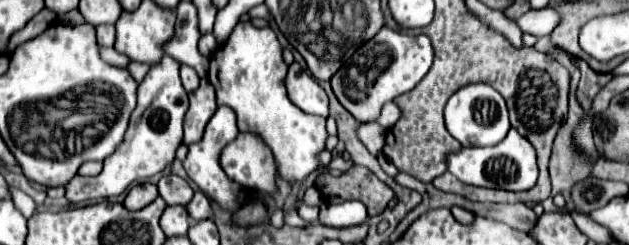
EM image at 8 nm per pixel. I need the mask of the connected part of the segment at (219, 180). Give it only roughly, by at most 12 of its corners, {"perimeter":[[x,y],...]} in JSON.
{"perimeter":[[219,106],[183,160],[187,176],[221,210],[241,208],[245,186],[229,180],[221,150],[239,134]]}

